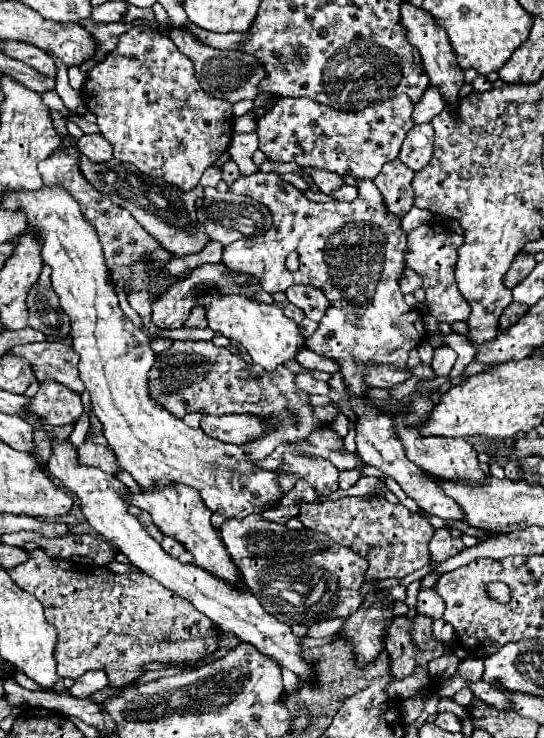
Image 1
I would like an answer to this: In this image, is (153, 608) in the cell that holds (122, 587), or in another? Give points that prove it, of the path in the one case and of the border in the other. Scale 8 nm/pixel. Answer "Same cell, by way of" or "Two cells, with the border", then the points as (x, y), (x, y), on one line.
Same cell, by way of (140, 591)

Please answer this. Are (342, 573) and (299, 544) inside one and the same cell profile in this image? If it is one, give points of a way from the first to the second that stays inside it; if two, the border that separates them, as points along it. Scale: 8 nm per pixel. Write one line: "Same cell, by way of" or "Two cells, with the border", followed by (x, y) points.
Same cell, by way of (341, 573), (335, 571), (314, 560)

